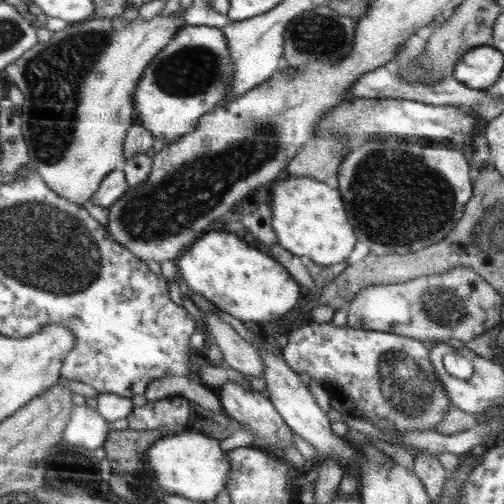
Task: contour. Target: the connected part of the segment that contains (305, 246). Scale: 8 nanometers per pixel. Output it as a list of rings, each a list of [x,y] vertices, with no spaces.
[[[279,178],[265,191],[271,208],[271,228],[278,245],[298,256],[309,256],[312,262],[332,265],[344,262],[358,242],[337,188],[312,178]]]

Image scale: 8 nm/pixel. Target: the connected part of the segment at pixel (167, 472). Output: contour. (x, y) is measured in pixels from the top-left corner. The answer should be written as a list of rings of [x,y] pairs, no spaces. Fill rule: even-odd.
[[[188,430],[164,437],[156,441],[155,446],[148,451],[147,468],[150,468],[157,485],[159,484],[169,494],[204,503],[207,500],[223,499],[231,464],[227,459],[228,452],[220,448],[220,439],[205,432]]]

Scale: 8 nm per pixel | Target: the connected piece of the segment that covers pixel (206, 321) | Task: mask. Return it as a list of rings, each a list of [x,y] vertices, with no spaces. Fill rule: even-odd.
[[[204,314],[202,324],[212,342],[220,348],[224,364],[242,374],[263,377],[263,364],[257,349],[240,337],[234,327],[220,318],[220,314]]]

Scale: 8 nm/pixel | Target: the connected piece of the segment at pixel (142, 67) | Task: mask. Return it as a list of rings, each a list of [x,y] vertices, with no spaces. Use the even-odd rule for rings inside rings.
[[[180,9],[180,11],[176,11],[164,17],[156,14],[152,20],[142,20],[137,17],[134,20],[127,21],[122,15],[115,16],[114,18],[104,18],[104,20],[88,18],[88,22],[79,21],[80,24],[70,24],[70,26],[64,28],[62,32],[55,32],[52,35],[52,40],[48,40],[48,42],[46,42],[46,40],[39,41],[30,48],[30,50],[27,50],[26,53],[20,56],[17,61],[12,62],[12,64],[9,64],[5,68],[8,80],[13,83],[16,82],[17,87],[22,91],[25,98],[19,111],[21,129],[29,152],[29,162],[34,165],[35,173],[42,177],[44,182],[47,182],[48,186],[50,186],[52,190],[55,190],[60,197],[66,197],[68,201],[83,206],[86,201],[90,201],[92,196],[99,191],[100,184],[103,183],[106,177],[122,165],[123,142],[127,130],[135,122],[135,88],[140,84],[144,72],[146,72],[148,66],[152,63],[152,60],[154,60],[158,52],[160,52],[180,30],[181,16],[184,13],[185,11]]]

